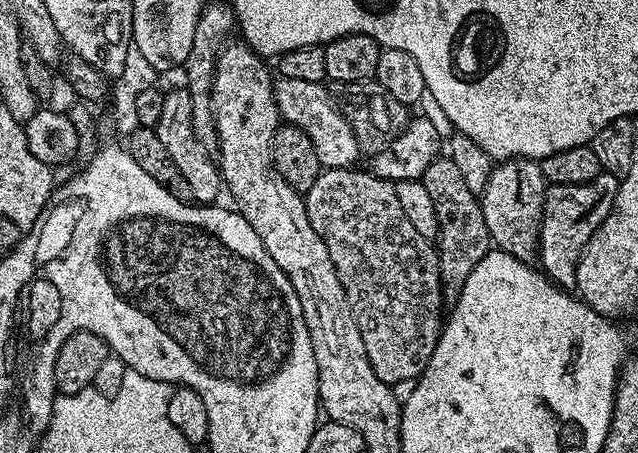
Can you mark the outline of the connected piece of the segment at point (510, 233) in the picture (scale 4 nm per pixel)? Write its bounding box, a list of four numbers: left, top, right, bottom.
[478,159,546,263]

